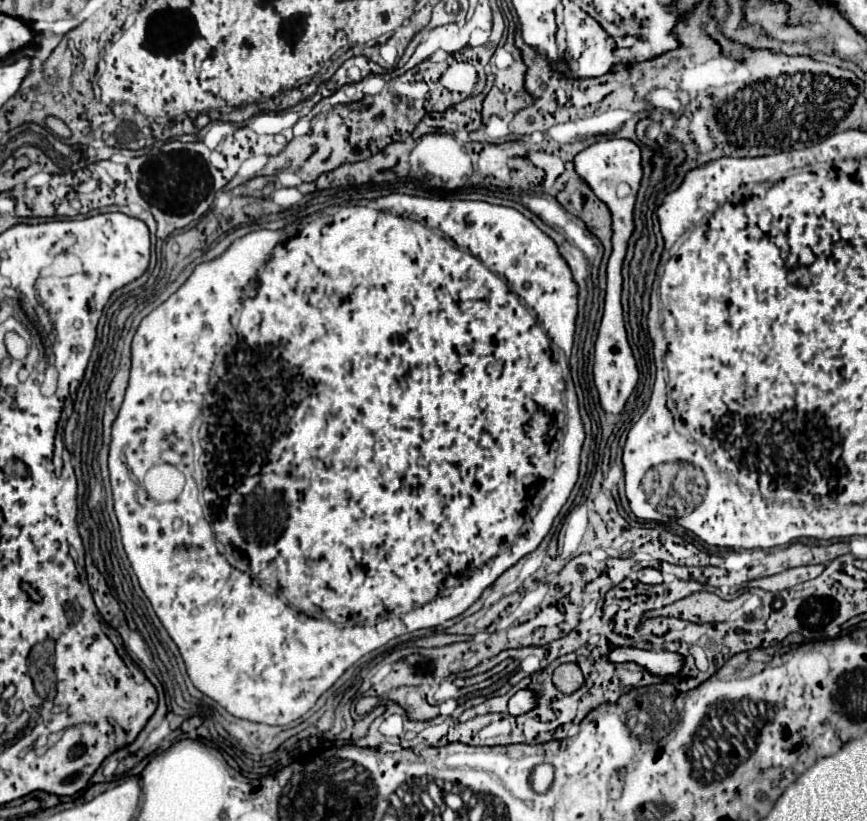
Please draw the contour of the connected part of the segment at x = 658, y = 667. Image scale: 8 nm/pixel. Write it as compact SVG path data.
M631 647L613 649L609 653L609 659L613 663L633 661L633 663L641 665L643 669L647 669L651 675L657 675L657 677L673 677L685 665L683 655L679 655L679 653L671 653L671 651L643 651L643 649L631 649Z

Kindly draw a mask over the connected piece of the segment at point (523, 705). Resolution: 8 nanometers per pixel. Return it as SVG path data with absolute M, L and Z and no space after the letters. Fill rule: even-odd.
M519 691L509 699L507 713L509 715L523 715L525 711L531 711L535 705L537 705L537 701L531 691Z

